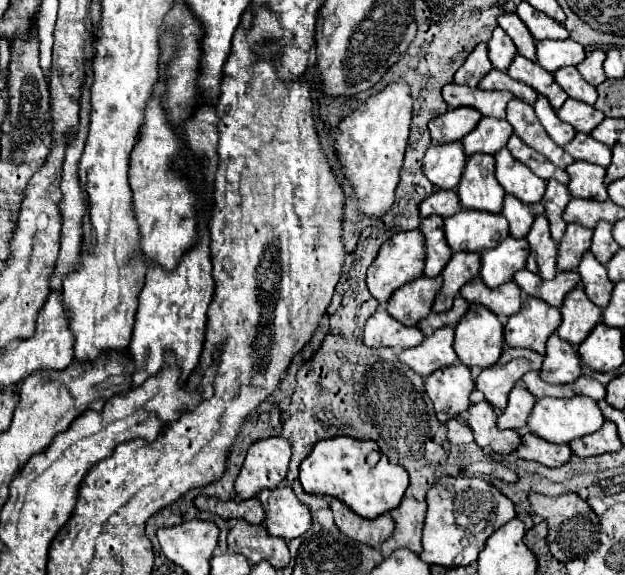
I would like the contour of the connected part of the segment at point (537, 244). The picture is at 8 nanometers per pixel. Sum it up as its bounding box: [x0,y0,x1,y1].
[527,216,557,280]

